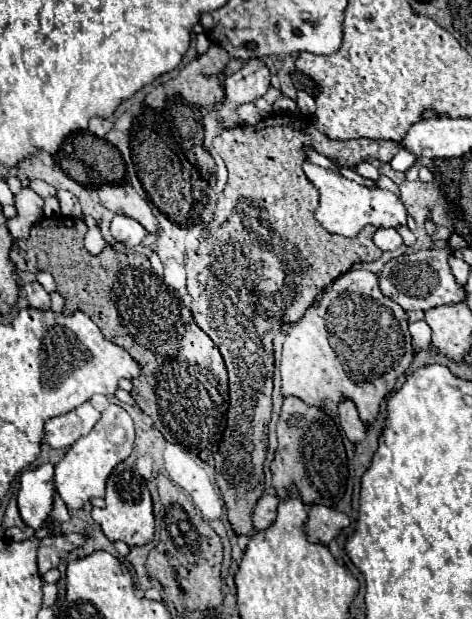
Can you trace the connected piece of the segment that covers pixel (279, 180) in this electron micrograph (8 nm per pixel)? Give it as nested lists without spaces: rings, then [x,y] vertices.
[[[275,113],[275,117],[265,117],[257,125],[237,125],[223,129],[213,145],[223,157],[229,169],[229,181],[223,193],[217,199],[217,209],[209,225],[203,227],[199,237],[199,247],[187,253],[187,291],[193,297],[191,313],[195,323],[211,337],[223,355],[227,373],[229,373],[229,413],[227,429],[223,441],[215,455],[217,487],[221,489],[227,517],[233,525],[233,531],[251,535],[251,507],[263,495],[263,461],[267,453],[267,423],[271,417],[271,393],[273,393],[273,339],[281,329],[281,323],[293,323],[305,315],[313,301],[353,263],[371,263],[381,257],[381,249],[373,243],[373,233],[377,227],[367,225],[357,237],[341,237],[327,233],[315,219],[313,211],[317,207],[319,193],[315,185],[303,175],[301,163],[305,153],[301,151],[303,143],[313,145],[319,153],[329,159],[337,159],[342,165],[353,170],[361,161],[374,157],[382,162],[390,162],[399,151],[395,141],[367,141],[351,139],[339,141],[329,139],[319,133],[311,123],[307,123],[309,133],[299,133],[289,127],[289,119]]]

